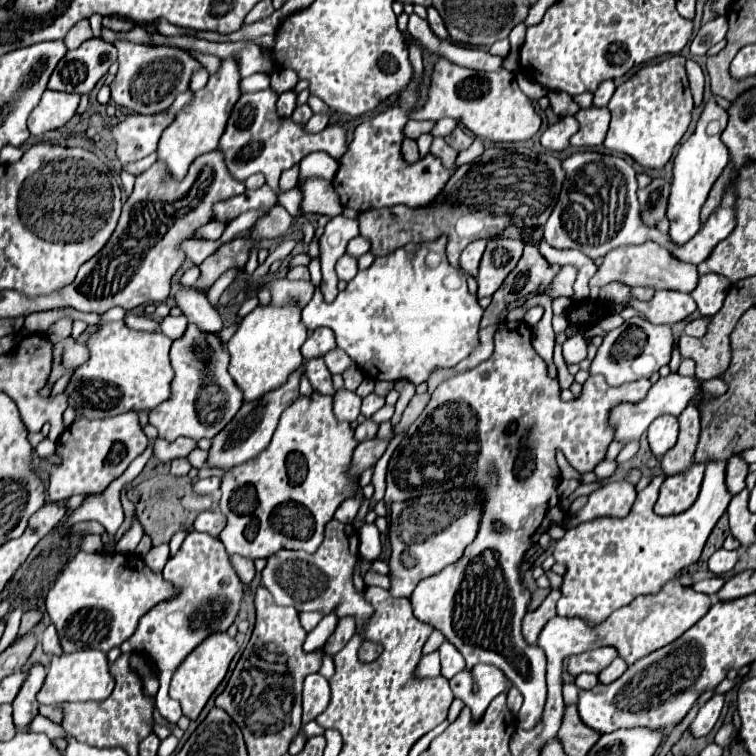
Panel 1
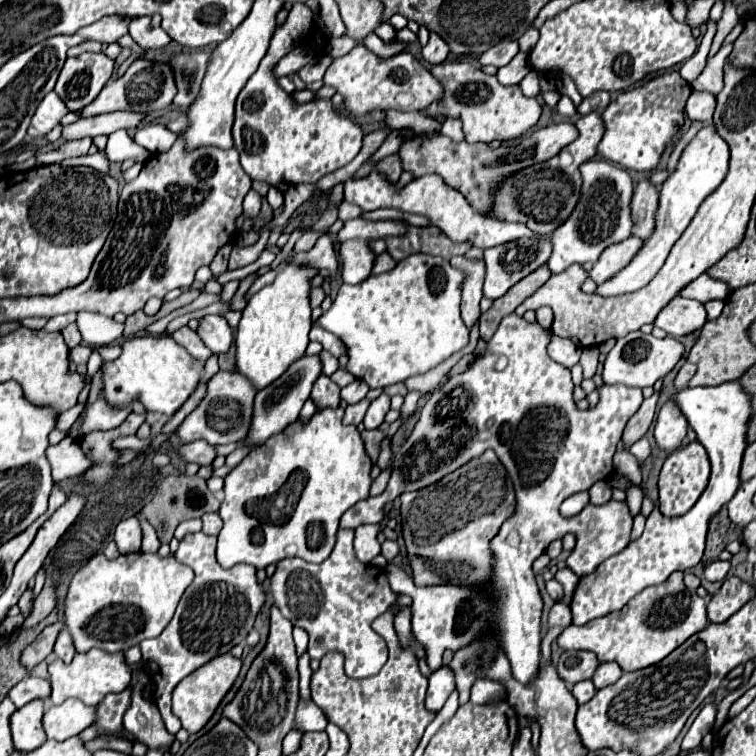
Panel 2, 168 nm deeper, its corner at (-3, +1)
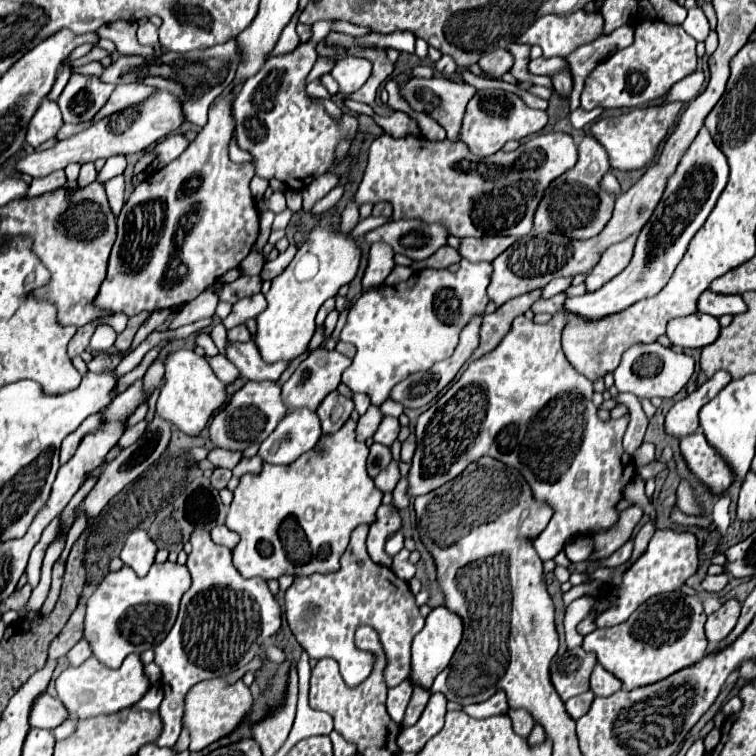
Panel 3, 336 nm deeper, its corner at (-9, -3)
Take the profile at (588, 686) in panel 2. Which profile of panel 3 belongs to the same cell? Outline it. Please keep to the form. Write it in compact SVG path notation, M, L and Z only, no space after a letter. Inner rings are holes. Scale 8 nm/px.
M591 691L571 697L571 699L565 703L565 707L567 707L567 713L569 713L573 719L579 719L581 715L585 715L585 713L589 711L589 707L591 707L593 699L595 699L595 693L591 693Z

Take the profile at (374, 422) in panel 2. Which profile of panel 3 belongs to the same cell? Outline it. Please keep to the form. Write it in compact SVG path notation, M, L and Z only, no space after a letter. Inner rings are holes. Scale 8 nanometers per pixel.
M385 415L375 431L375 441L377 443L383 443L383 445L391 445L395 439L397 439L397 433L399 433L399 421L395 417L389 417Z

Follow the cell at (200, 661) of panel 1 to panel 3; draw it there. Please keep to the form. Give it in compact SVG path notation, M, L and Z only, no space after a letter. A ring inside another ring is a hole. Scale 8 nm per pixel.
M215 677L211 681L193 685L185 697L185 715L183 715L183 725L189 729L191 735L189 751L201 751L219 737L231 733L239 725L239 721L247 715L251 703L253 703L251 691L241 679L229 683L225 677Z

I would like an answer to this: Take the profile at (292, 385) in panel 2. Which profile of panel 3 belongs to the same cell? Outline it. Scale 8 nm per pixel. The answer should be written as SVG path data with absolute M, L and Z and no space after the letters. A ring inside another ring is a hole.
M319 347L313 353L309 353L309 357L305 357L299 363L295 373L281 387L281 397L283 397L283 403L287 405L287 411L303 409L303 407L315 411L319 407L319 403L325 399L325 395L337 389L337 385L341 383L341 373L349 365L351 365L351 359L341 355L341 353L337 353L337 351L327 351L327 349Z

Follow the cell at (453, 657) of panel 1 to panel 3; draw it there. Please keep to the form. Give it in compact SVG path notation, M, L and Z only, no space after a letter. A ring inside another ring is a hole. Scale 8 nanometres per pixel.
M433 693L425 711L413 727L405 727L399 735L401 751L419 751L423 745L443 729L447 713L447 697L443 693Z

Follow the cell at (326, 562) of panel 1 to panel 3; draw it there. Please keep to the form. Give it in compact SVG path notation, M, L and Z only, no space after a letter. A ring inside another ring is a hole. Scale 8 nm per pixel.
M359 525L359 529L351 533L351 543L341 557L339 571L295 577L293 585L285 591L285 615L293 635L309 657L333 657L349 687L363 683L375 665L373 653L355 649L355 629L359 625L375 627L387 653L385 681L389 687L395 687L409 675L411 641L423 629L425 619L419 615L419 607L407 581L399 579L393 569L371 561L365 545L367 533L367 525Z

